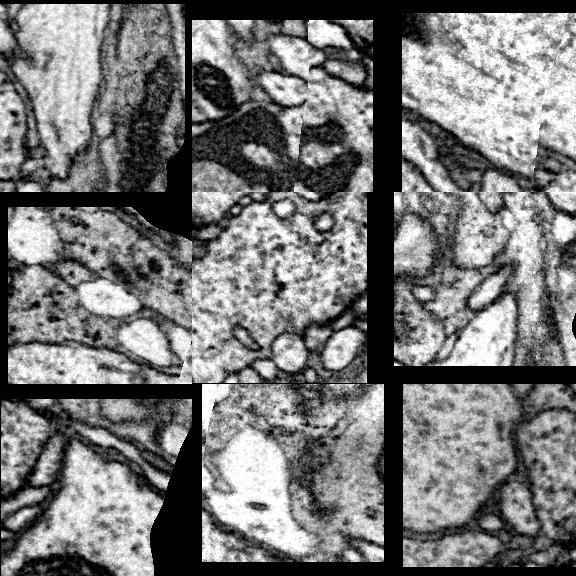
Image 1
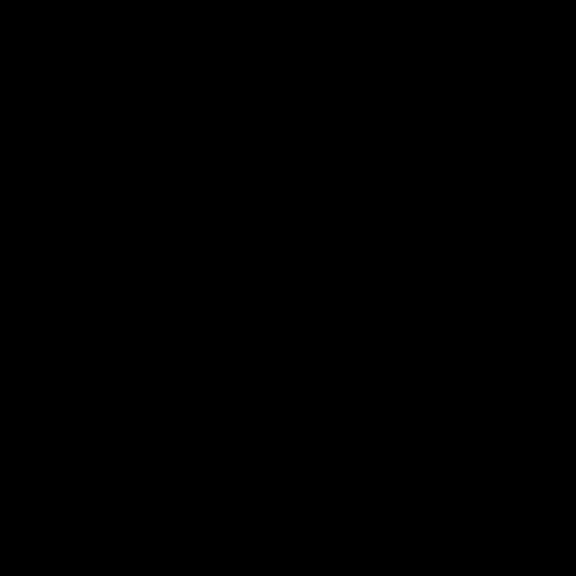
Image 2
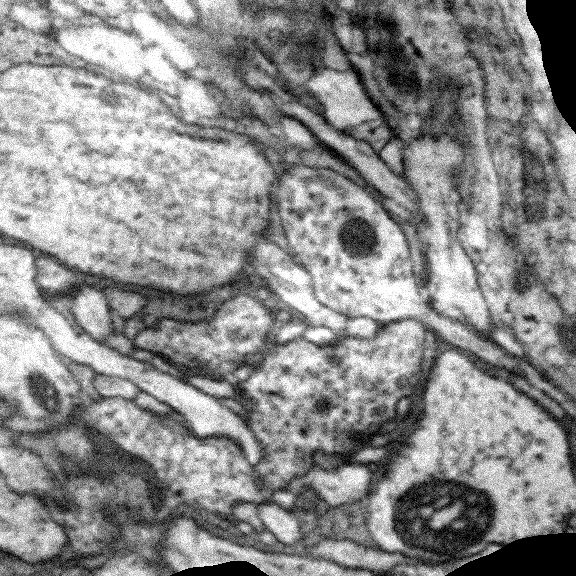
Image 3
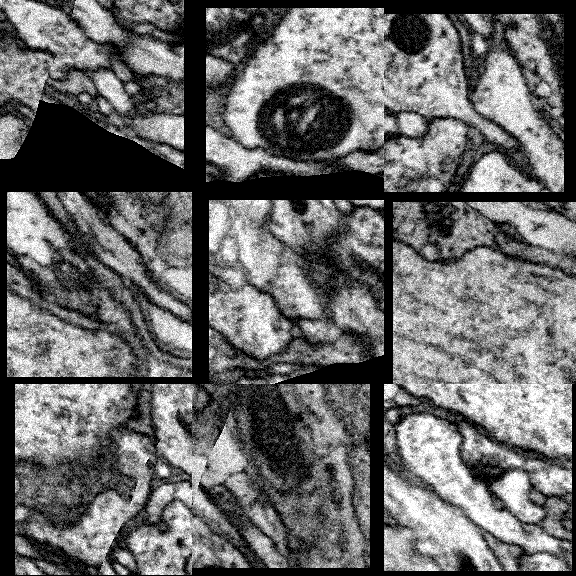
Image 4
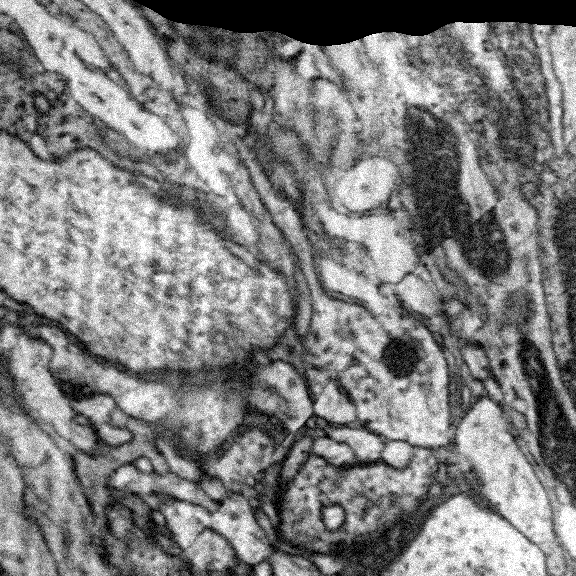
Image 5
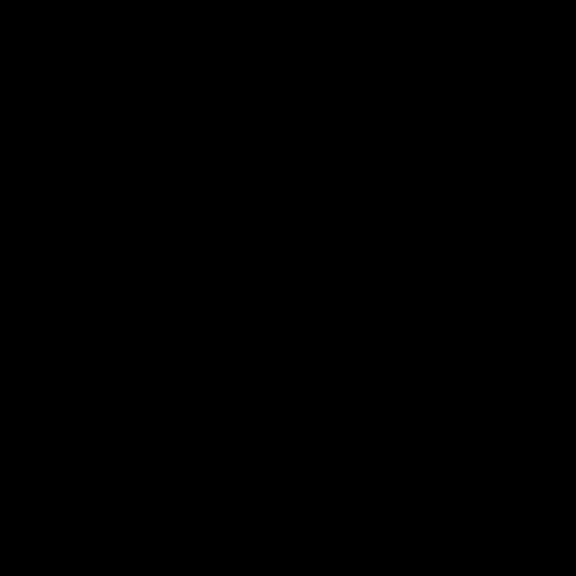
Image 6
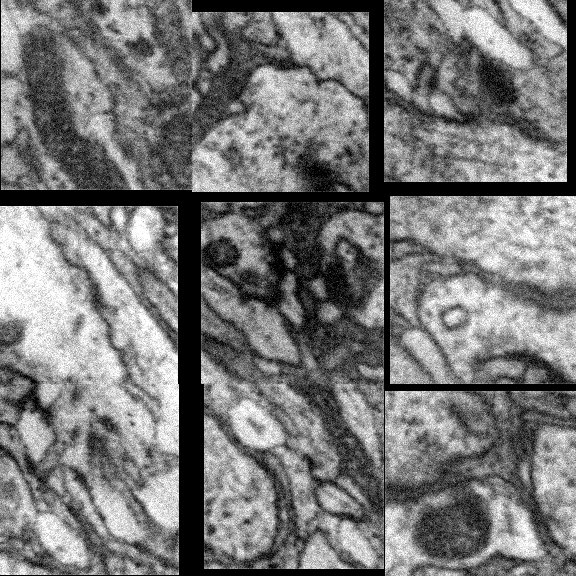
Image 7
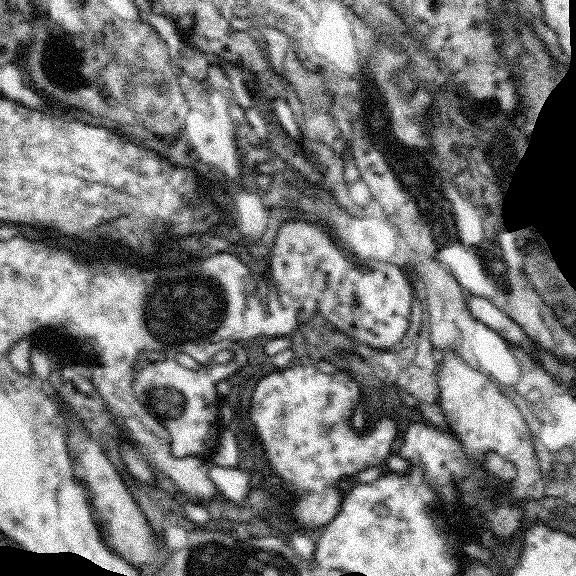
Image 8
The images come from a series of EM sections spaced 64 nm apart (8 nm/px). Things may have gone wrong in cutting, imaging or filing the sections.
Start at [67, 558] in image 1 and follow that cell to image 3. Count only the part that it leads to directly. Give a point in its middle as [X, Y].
[478, 435]

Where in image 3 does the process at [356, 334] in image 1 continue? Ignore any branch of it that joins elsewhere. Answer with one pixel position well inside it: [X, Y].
[349, 482]

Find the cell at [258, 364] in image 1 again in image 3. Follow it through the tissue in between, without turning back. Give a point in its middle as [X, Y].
[283, 498]

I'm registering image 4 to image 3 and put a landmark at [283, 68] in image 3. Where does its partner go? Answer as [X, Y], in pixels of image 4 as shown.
[162, 258]

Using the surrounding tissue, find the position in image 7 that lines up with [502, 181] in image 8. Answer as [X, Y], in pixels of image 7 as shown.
[181, 173]

